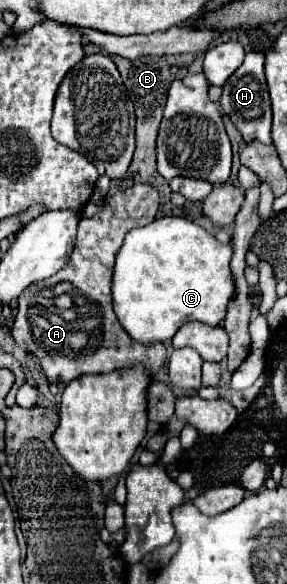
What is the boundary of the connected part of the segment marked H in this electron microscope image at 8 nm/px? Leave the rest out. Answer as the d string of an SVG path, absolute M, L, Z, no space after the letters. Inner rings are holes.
M247 52L243 64L223 84L223 94L219 98L221 112L231 118L247 144L251 144L255 138L261 144L271 144L271 100L263 74L263 60L265 58L261 52Z

